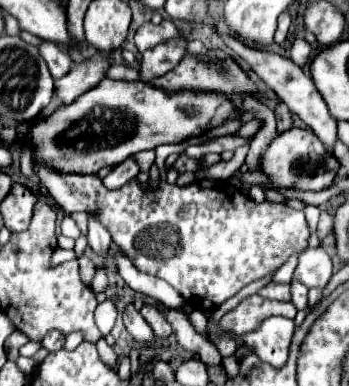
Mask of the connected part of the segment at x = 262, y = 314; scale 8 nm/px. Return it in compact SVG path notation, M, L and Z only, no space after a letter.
M248 296L234 310L226 312L220 318L220 326L222 330L232 332L234 336L242 336L248 330L254 330L260 318L268 318L272 314L294 320L296 308L292 306L292 302L278 302L278 300L264 300L260 296Z

